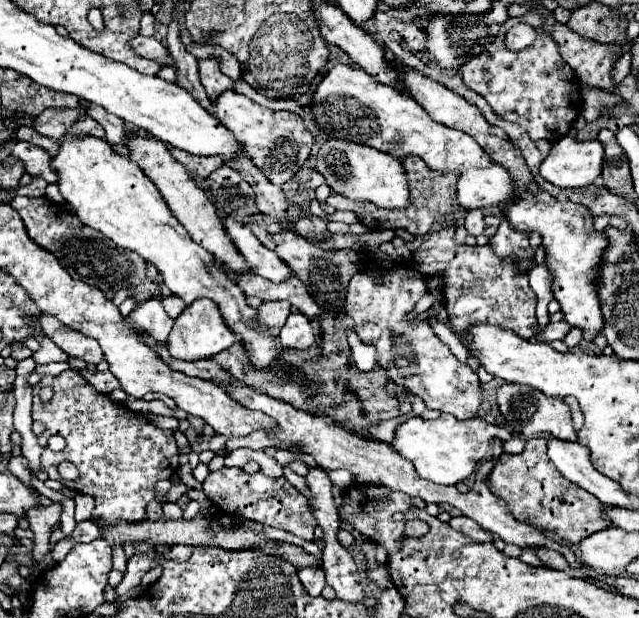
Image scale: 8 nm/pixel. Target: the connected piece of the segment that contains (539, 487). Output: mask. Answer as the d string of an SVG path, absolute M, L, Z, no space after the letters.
M531 438L521 454L501 454L485 482L493 494L507 502L519 522L529 522L529 526L537 526L565 544L579 544L585 536L607 528L609 520L601 518L601 502L587 490L581 490L581 486L565 480L545 452L545 438Z

